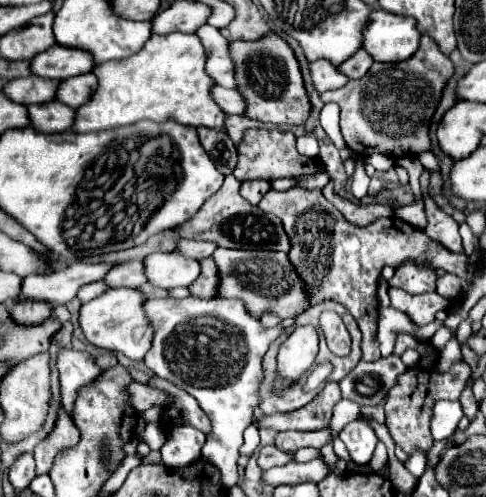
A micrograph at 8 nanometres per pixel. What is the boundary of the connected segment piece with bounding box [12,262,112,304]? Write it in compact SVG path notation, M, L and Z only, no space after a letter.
M68 264L66 270L44 274L44 276L26 276L18 296L12 300L38 300L50 304L66 304L72 300L82 284L102 280L112 264Z

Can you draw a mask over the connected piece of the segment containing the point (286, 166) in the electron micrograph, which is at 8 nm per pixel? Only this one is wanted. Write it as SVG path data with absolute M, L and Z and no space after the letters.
M250 128L244 130L244 136L238 150L238 164L234 170L234 176L238 180L276 180L276 178L292 178L298 174L312 174L320 168L316 158L306 158L296 150L296 136L292 132L280 132L280 130L260 130Z

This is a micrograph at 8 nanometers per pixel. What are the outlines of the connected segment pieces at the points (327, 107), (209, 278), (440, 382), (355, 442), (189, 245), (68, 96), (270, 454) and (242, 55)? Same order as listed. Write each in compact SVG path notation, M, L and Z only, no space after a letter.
M334 102L324 104L324 108L320 112L320 120L322 120L322 128L326 130L326 134L334 142L334 146L338 150L348 148L346 142L344 142L344 138L342 138L342 134L340 134L340 126L338 126L338 104L334 104Z
M206 258L200 262L202 270L200 270L200 276L188 286L190 290L190 296L196 296L196 298L212 298L216 294L216 264L212 258Z
M420 360L420 364L408 372L404 372L398 380L398 384L392 388L386 400L386 426L392 434L392 438L404 448L404 452L412 452L416 446L422 450L428 450L432 446L432 434L430 434L430 408L436 400L458 400L462 390L466 388L466 382L470 378L470 366L462 360L454 364L446 374L436 372L436 362Z
M358 420L350 422L350 424L340 432L338 438L346 444L346 448L348 448L348 452L350 452L350 458L352 458L356 464L366 464L366 462L370 462L372 452L374 452L374 446L376 446L376 442L378 442L374 430L372 430L366 422L358 422Z
M180 238L176 244L178 254L182 254L186 258L194 258L194 260L202 260L206 256L212 256L214 250L216 250L216 246L210 242L198 242L198 240L188 240L188 238Z
M92 72L66 78L66 80L60 82L60 86L56 90L56 100L70 106L70 108L78 108L92 96L96 84L98 82L92 76Z
M264 446L260 450L260 456L258 456L258 466L262 470L268 470L268 468L274 468L274 466L288 464L292 460L294 460L294 454L292 452L282 452L276 446Z
M268 32L260 40L230 42L230 58L234 62L236 90L246 102L246 116L272 124L302 124L308 118L310 102L304 90L302 74L294 52L276 34Z

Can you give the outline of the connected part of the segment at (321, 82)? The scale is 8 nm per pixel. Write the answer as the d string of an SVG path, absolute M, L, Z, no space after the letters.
M316 60L310 64L310 76L312 76L312 82L314 82L314 88L322 94L326 90L336 90L336 88L342 88L348 78L342 76L336 66L332 66L328 60Z

